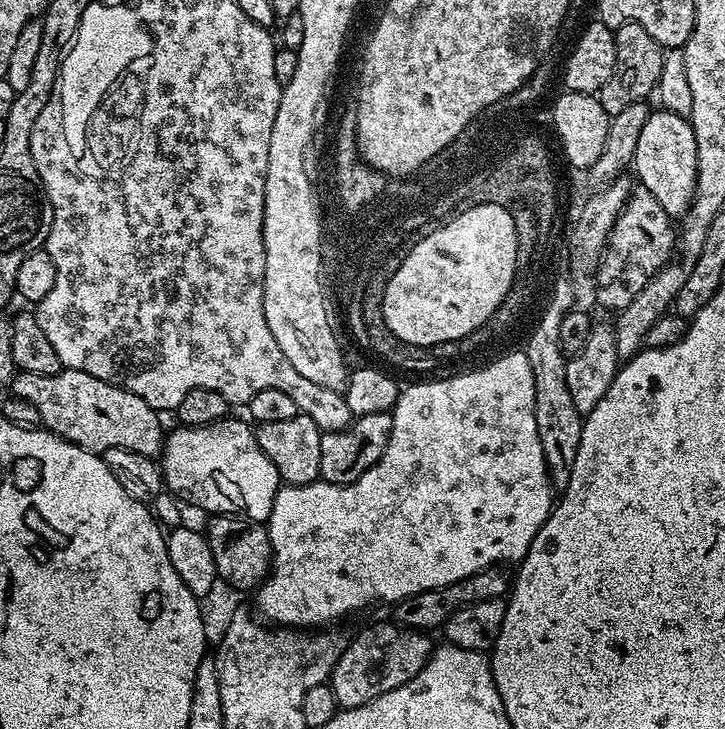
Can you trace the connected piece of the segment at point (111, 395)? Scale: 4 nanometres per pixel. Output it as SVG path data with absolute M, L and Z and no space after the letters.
M64 368L58 374L30 374L17 371L10 385L11 395L38 406L40 423L86 450L103 454L108 448L128 448L143 456L159 457L164 450L166 428L160 425L161 413L152 408L138 394L102 382L94 374Z

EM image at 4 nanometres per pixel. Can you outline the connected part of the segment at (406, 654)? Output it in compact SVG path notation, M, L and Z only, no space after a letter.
M395 622L372 624L344 645L344 652L332 667L330 683L334 698L341 709L357 708L375 696L386 694L410 682L432 657L434 644L425 633L414 628L402 628Z

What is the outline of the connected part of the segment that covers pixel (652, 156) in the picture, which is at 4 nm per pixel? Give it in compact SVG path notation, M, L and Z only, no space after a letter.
M663 110L649 111L646 124L642 127L642 134L638 139L635 168L636 176L640 179L637 180L639 187L650 190L650 194L654 194L654 198L658 198L662 210L666 210L668 217L683 217L684 211L688 209L696 193L696 179L698 178L698 142L694 138L691 119Z

